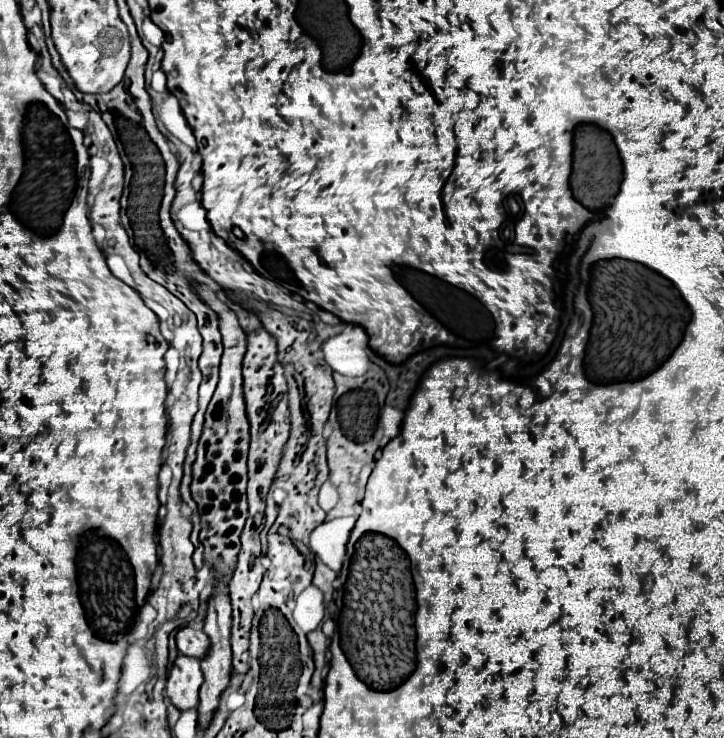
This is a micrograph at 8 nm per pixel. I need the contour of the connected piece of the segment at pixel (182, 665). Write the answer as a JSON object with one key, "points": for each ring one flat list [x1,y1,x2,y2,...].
{"points":[[178,654,174,666,168,672,166,696,178,710,198,706,198,690,202,684,202,670,196,658]]}

